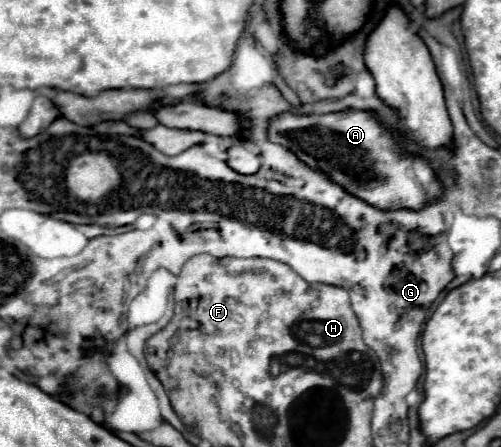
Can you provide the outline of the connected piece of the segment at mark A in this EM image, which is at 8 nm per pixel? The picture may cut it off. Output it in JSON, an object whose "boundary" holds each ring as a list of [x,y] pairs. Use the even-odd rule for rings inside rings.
{"boundary":[[[349,109],[329,115],[283,113],[271,119],[269,139],[291,149],[301,161],[325,171],[335,183],[343,185],[343,189],[383,211],[421,209],[441,193],[441,183],[433,169],[423,159],[403,159],[393,133],[387,131],[371,111]]]}

